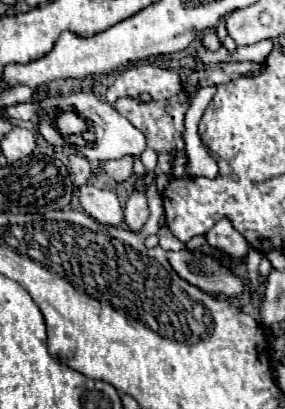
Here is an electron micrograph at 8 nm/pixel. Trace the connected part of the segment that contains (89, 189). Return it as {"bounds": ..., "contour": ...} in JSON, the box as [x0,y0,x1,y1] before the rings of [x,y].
{"bounds":[77,185,121,225],"contour":[[[79,185],[77,199],[85,213],[89,213],[95,221],[105,225],[121,225],[121,205],[113,191],[103,191],[93,185]]]}

